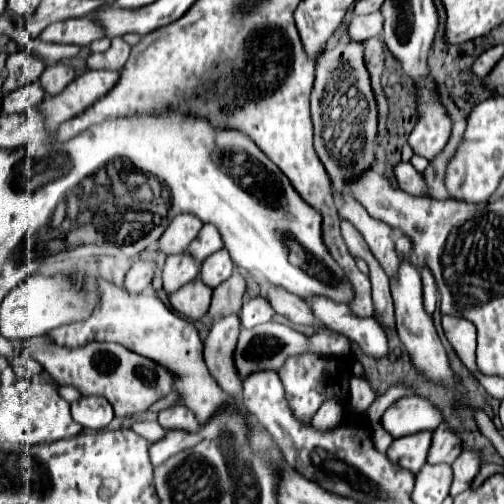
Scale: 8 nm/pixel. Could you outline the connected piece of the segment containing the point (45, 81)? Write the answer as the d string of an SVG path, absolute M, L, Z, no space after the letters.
M53 64L53 66L47 66L39 78L41 82L41 88L45 88L45 94L47 96L53 96L55 92L61 92L71 80L75 78L75 72L73 68L69 68L67 64Z

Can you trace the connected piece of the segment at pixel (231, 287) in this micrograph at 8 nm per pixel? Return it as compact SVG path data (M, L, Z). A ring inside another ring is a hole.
M233 272L229 280L225 280L213 290L213 300L209 308L211 318L223 318L229 314L237 314L243 304L243 294L245 294L245 280L239 272Z

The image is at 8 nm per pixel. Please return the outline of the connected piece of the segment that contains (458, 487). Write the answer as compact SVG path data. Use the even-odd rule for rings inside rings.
M461 452L461 456L451 464L453 468L453 484L449 490L449 496L455 498L457 494L469 490L473 478L477 476L479 468L481 468L481 458L475 452Z

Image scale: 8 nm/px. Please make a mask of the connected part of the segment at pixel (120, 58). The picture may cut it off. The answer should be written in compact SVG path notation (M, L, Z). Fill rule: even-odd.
M113 38L109 50L101 54L89 54L87 68L89 70L121 70L129 58L131 46L123 38Z

